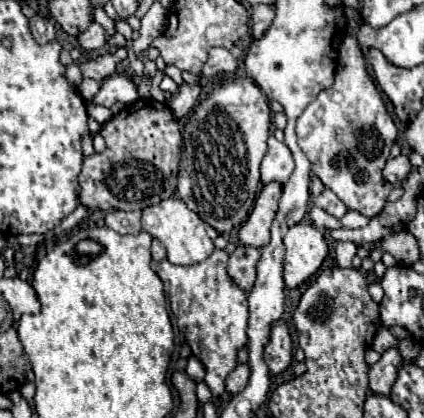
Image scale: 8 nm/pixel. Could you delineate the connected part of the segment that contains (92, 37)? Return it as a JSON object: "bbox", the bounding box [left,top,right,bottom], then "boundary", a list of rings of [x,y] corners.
{"bbox":[78,22,106,50],"boundary":[[[92,22],[92,24],[88,26],[88,30],[78,36],[78,40],[80,40],[80,46],[82,46],[84,50],[98,50],[98,48],[102,48],[104,42],[106,42],[102,24]]]}

